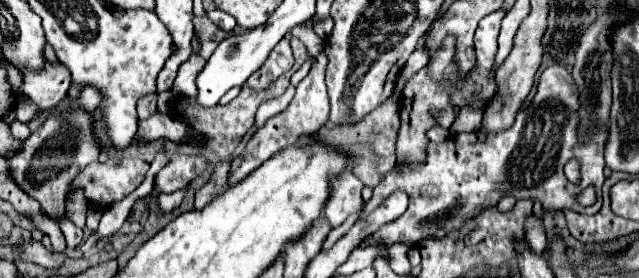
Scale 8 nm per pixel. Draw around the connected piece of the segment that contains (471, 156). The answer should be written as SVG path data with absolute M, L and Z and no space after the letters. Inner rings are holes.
M547 68L541 78L539 78L539 86L537 86L537 94L533 98L533 102L523 108L517 118L515 124L499 134L483 134L483 132L471 132L471 134L457 134L451 136L449 140L445 140L443 144L429 144L429 152L427 152L427 162L421 168L403 168L401 172L389 172L379 186L373 188L373 196L371 200L365 204L361 218L365 218L367 214L371 214L377 206L381 206L381 202L391 196L395 190L405 190L411 198L409 208L403 216L399 216L397 220L381 226L377 232L369 234L365 240L361 240L359 248L371 246L375 244L379 238L383 240L385 246L393 246L397 242L403 244L417 244L423 238L445 238L447 234L459 230L463 224L467 224L469 220L473 220L481 210L493 208L497 206L497 202L503 196L513 196L517 200L521 198L535 198L543 204L545 210L553 210L553 212L563 212L565 208L575 210L579 214L595 214L602 206L602 185L605 180L603 168L603 146L605 146L605 136L593 136L593 140L589 140L589 144L577 144L577 118L573 118L575 112L575 84L571 74L565 68ZM575 158L579 162L579 170L581 170L581 180L577 184L569 182L563 174L563 166L567 160ZM587 186L594 186L597 194L597 201L593 206L579 206L575 202L575 194L579 194L581 190L585 190Z

